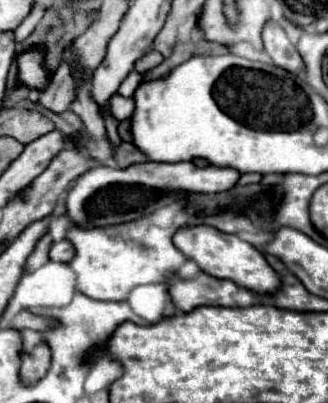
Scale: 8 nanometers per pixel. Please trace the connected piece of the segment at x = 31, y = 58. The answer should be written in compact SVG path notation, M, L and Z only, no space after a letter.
M32 45L24 49L20 55L16 55L16 65L18 65L16 85L24 85L28 89L38 91L48 87L52 73L46 69L42 45Z

